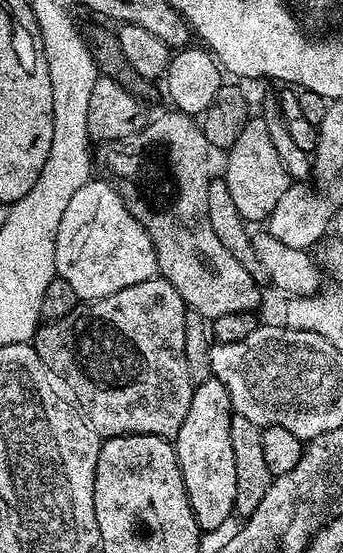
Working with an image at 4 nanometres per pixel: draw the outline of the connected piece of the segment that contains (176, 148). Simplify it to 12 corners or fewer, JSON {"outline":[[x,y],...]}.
{"outline":[[170,109],[100,147],[160,277],[206,320],[262,287],[207,216],[209,154]]}

